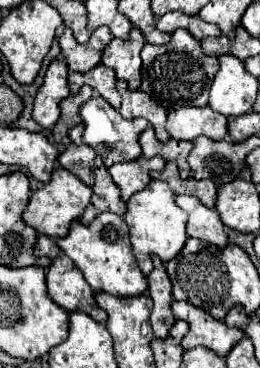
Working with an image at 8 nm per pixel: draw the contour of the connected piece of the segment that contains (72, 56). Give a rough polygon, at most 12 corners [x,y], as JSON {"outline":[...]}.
{"outline":[[109,27],[77,43],[69,29],[59,37],[69,71],[93,69],[111,41]]}

